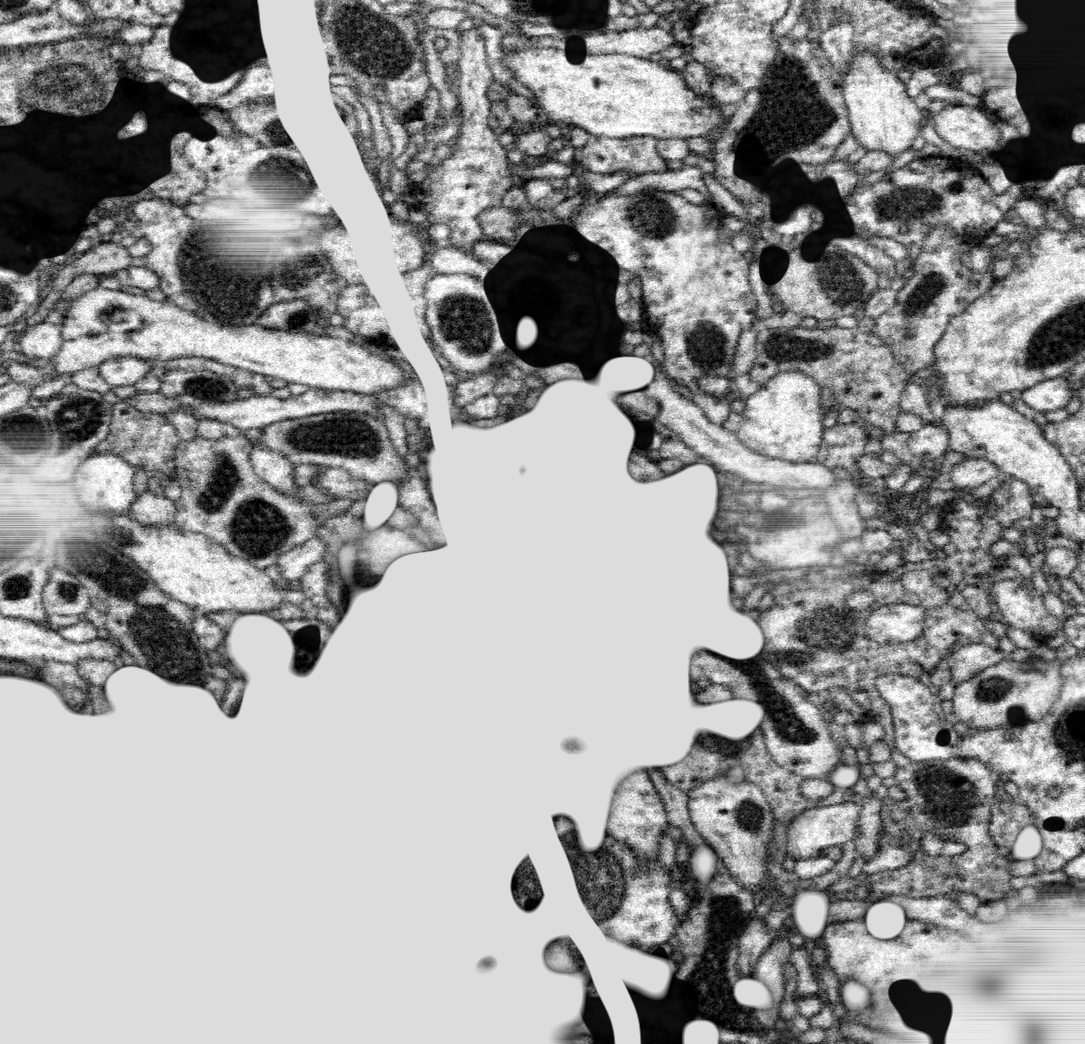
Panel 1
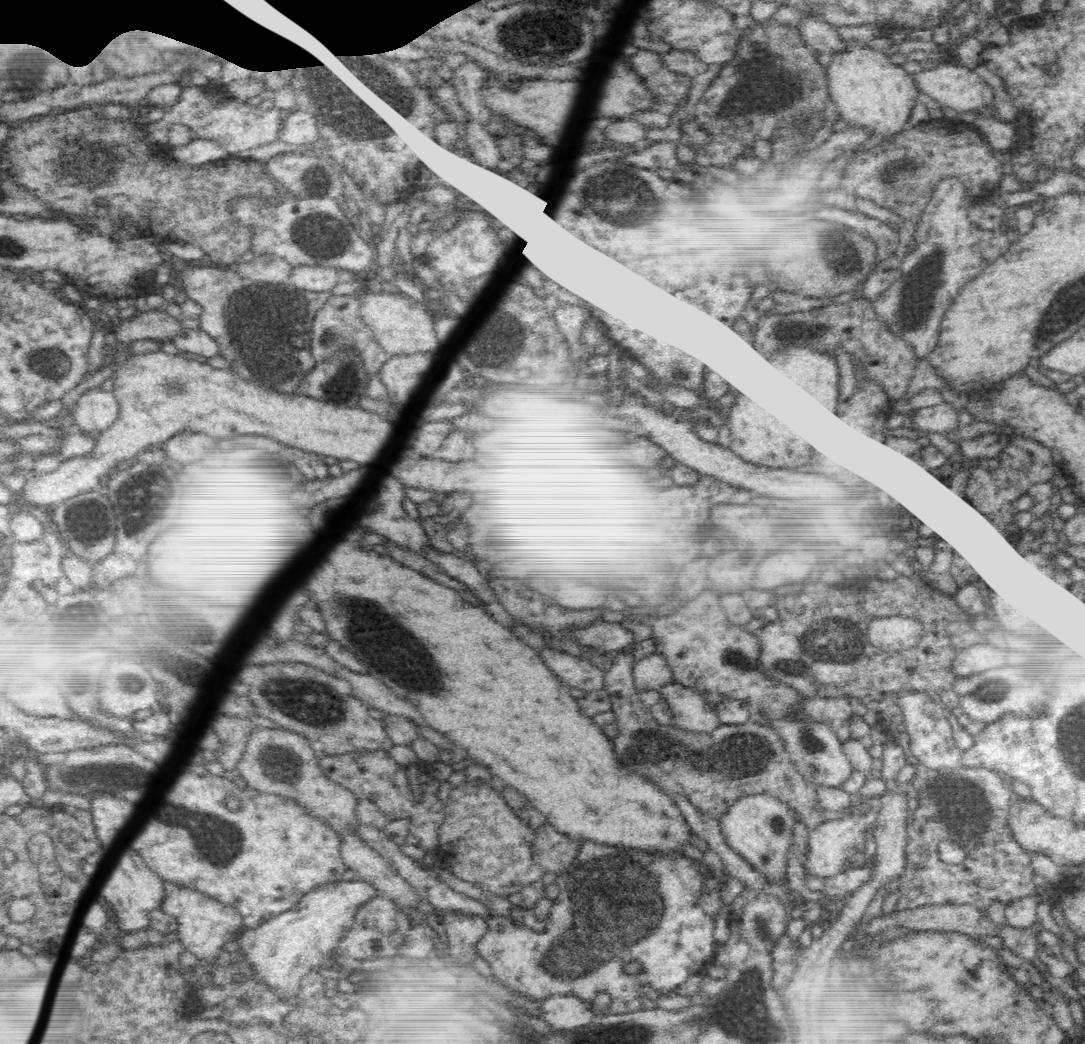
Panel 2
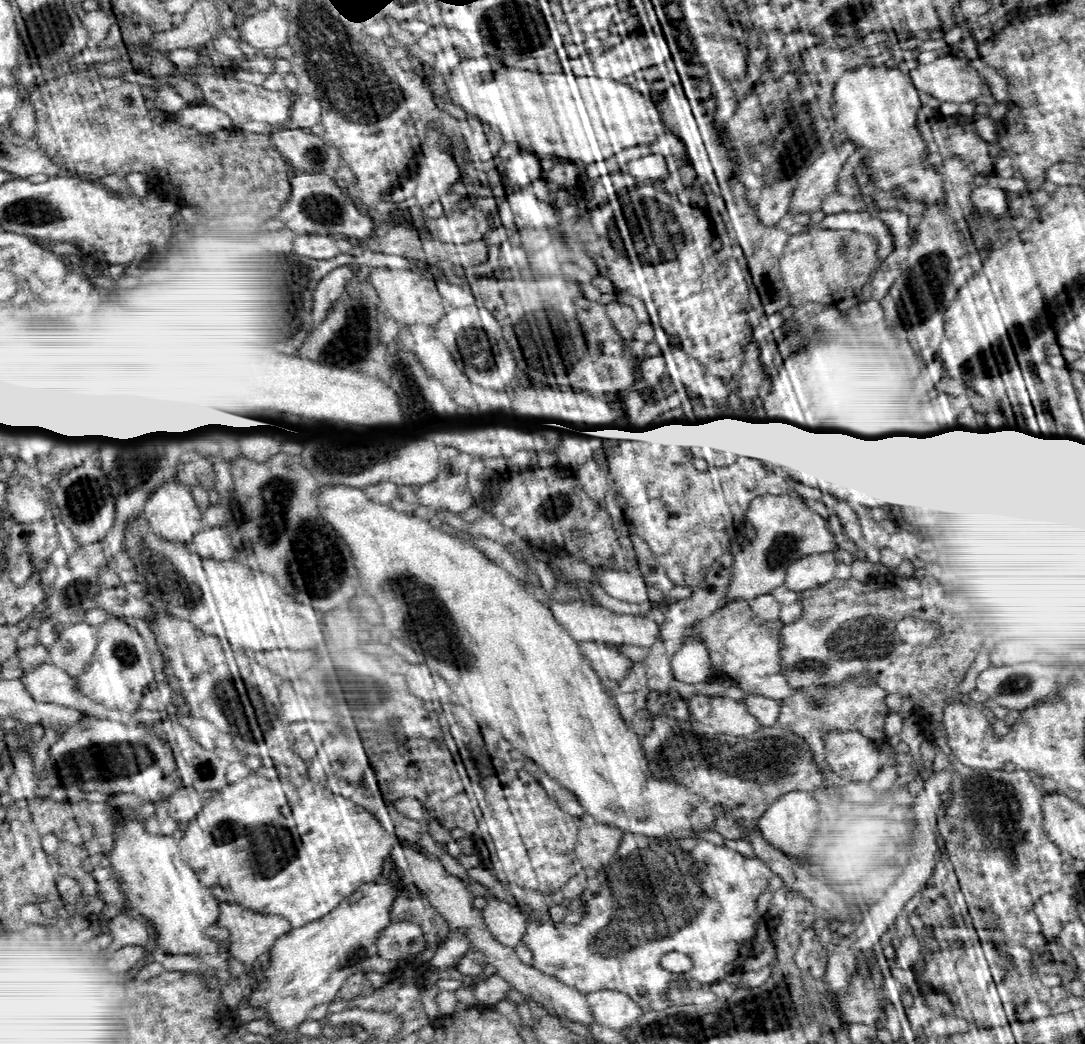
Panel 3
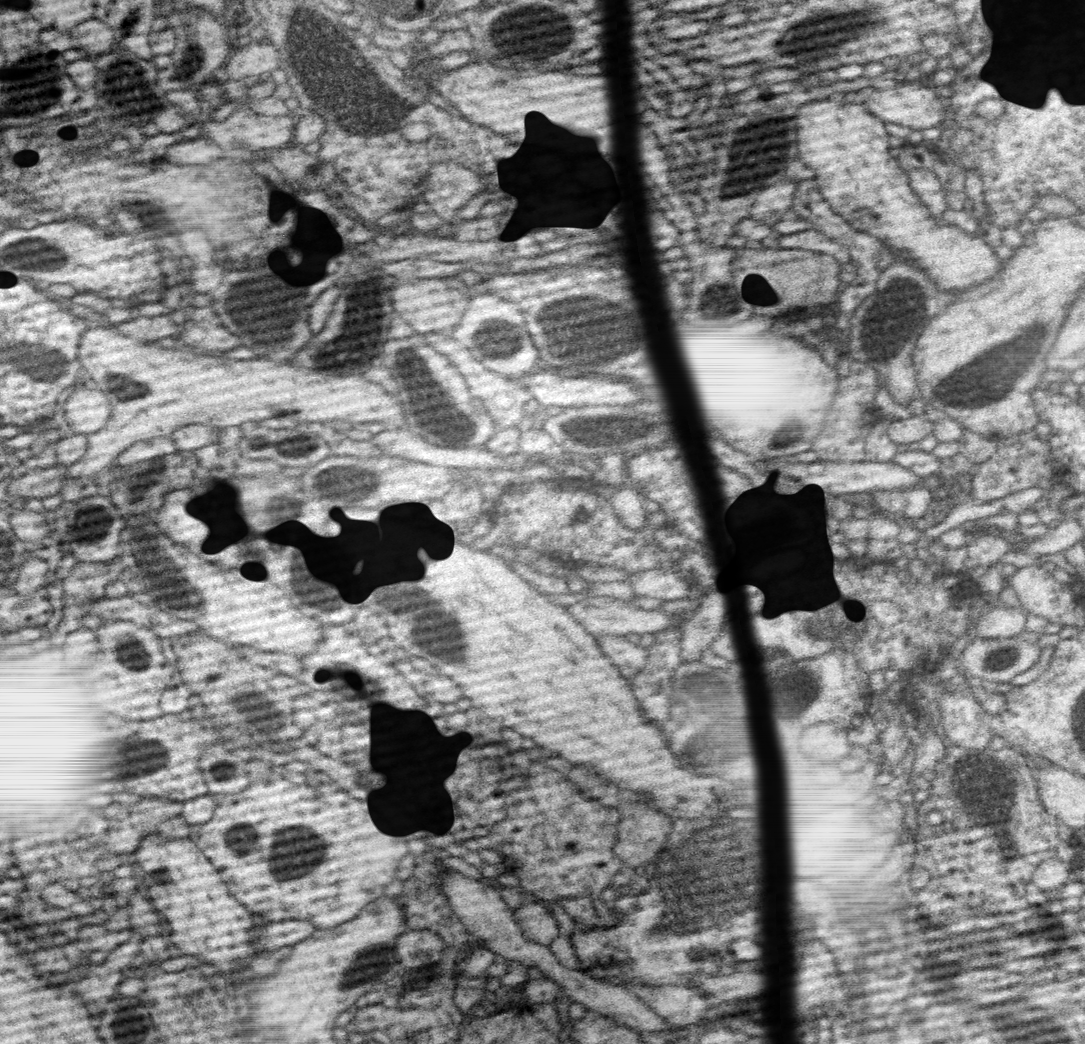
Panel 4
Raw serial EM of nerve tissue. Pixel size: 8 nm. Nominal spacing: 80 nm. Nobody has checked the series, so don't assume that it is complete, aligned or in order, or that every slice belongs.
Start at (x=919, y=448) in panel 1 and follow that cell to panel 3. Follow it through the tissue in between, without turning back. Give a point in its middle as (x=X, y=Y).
(x=943, y=409)

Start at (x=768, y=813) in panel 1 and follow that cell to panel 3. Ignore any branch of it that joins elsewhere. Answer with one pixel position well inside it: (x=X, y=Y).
(x=787, y=826)

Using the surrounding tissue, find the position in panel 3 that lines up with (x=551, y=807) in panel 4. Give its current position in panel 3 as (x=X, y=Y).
(x=523, y=808)

